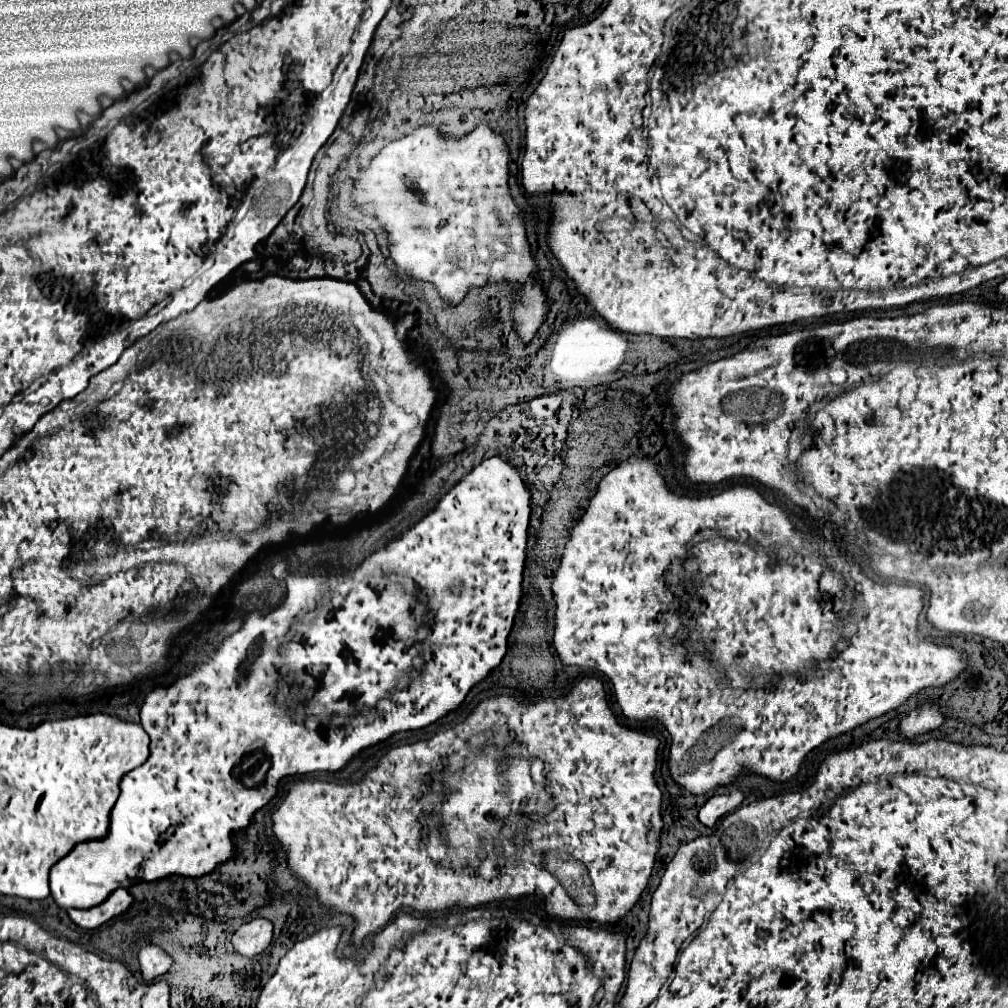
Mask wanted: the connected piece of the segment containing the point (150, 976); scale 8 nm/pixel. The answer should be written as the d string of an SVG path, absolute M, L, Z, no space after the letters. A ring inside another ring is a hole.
M159 946L141 948L139 962L141 962L141 976L145 982L153 982L157 976L167 974L173 964L171 956L165 950L161 950Z

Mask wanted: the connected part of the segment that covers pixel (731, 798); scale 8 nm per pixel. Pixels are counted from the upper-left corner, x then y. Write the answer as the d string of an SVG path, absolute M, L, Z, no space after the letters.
M735 790L735 792L727 794L727 796L713 796L713 798L709 798L701 806L701 810L699 810L701 824L713 828L725 814L733 812L741 804L741 800L743 800L743 794L739 790Z

